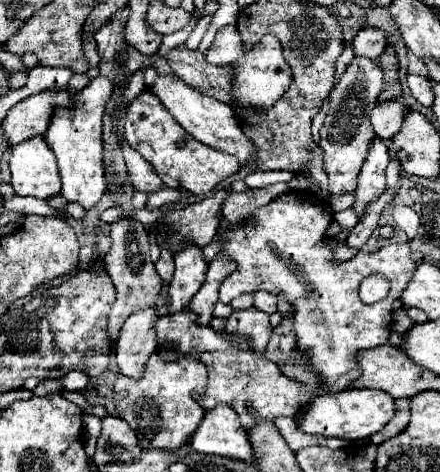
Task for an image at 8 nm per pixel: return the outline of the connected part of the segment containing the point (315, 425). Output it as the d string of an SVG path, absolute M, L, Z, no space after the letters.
M347 389L337 395L321 395L311 401L307 411L299 417L299 429L313 435L365 439L379 433L395 415L395 399L379 389Z

